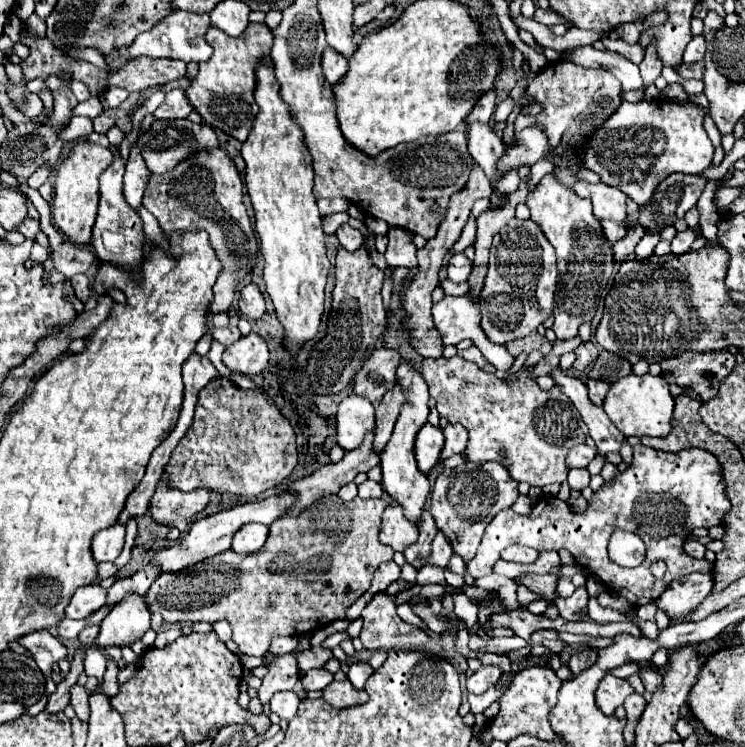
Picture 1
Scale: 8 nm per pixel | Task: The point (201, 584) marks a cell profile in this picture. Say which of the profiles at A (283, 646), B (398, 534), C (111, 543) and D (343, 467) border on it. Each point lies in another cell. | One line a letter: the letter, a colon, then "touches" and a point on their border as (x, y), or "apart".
A: touches (279, 636)
B: touches (379, 532)
C: apart
D: touches (312, 502)

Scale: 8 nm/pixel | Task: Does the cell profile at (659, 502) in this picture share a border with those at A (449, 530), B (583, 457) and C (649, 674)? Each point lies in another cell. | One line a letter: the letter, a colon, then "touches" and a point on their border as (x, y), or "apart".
A: touches (484, 531)
B: apart
C: apart

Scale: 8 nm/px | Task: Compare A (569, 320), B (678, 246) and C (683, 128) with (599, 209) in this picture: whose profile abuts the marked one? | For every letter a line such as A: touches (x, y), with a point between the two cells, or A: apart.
A: touches (589, 201)
B: apart
C: touches (615, 186)

